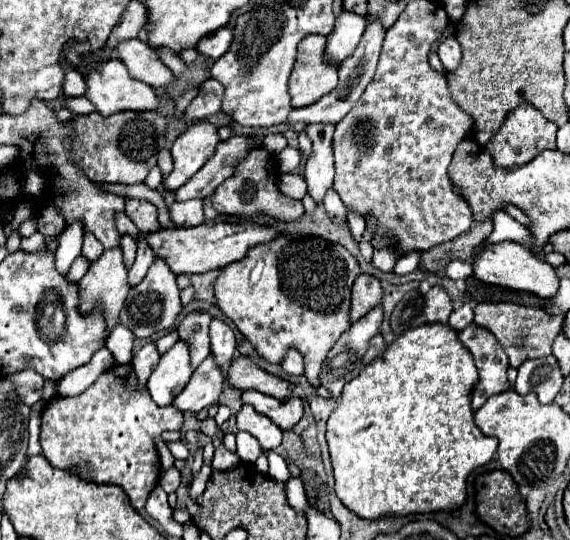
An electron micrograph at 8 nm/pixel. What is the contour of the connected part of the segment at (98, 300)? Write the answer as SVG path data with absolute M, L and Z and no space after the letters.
M121 246L105 250L95 262L91 262L87 274L79 282L79 290L81 310L87 312L95 306L101 306L101 310L105 312L107 328L113 330L119 322L119 310L129 292Z

